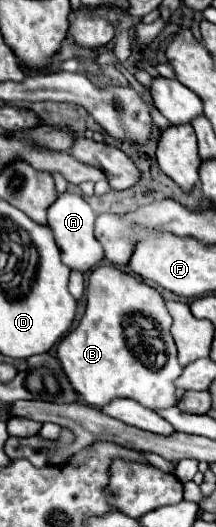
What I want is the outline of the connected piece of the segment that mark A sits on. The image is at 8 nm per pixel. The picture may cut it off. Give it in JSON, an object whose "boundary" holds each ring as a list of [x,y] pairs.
{"boundary":[[[74,193],[58,195],[58,199],[48,209],[48,225],[62,253],[62,261],[74,271],[86,273],[104,259],[104,249],[94,237],[94,221],[96,221],[96,213],[90,209],[90,205],[80,195],[74,195]]]}

